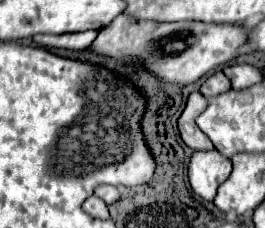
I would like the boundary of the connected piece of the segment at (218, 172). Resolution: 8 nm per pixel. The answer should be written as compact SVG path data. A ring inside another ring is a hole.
M194 152L188 166L188 178L192 184L192 190L202 196L204 200L214 200L218 186L230 176L232 162L226 156L220 156L220 152Z

